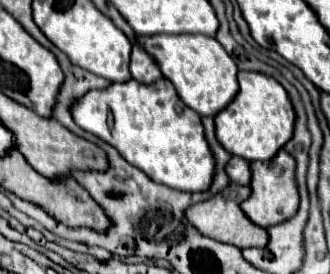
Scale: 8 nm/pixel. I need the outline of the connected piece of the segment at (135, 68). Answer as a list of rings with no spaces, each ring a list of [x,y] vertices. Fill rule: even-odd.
[[[135,41],[133,45],[135,45],[133,55],[131,55],[133,79],[139,79],[141,83],[153,83],[155,79],[161,79],[161,71],[159,71],[159,65],[155,63],[155,59],[151,59],[151,55],[147,55],[147,51],[143,51],[139,41]]]

